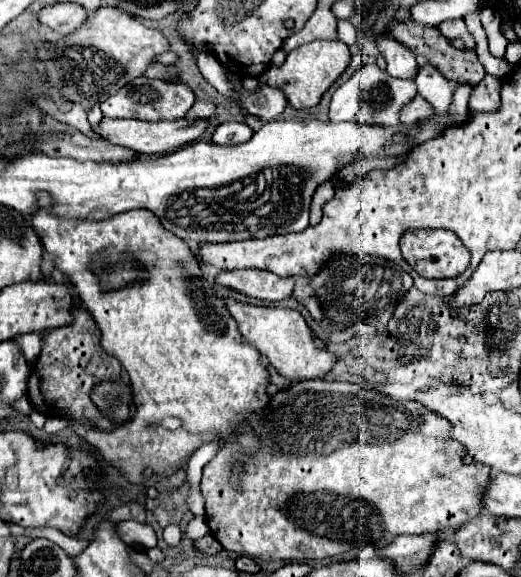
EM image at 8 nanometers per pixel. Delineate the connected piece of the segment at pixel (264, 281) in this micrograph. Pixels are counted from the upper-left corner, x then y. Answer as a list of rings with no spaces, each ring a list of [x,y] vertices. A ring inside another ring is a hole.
[[[225,270],[217,274],[217,282],[235,288],[247,296],[263,298],[263,300],[285,300],[291,298],[297,278],[277,278],[277,274],[269,274],[265,270]]]

